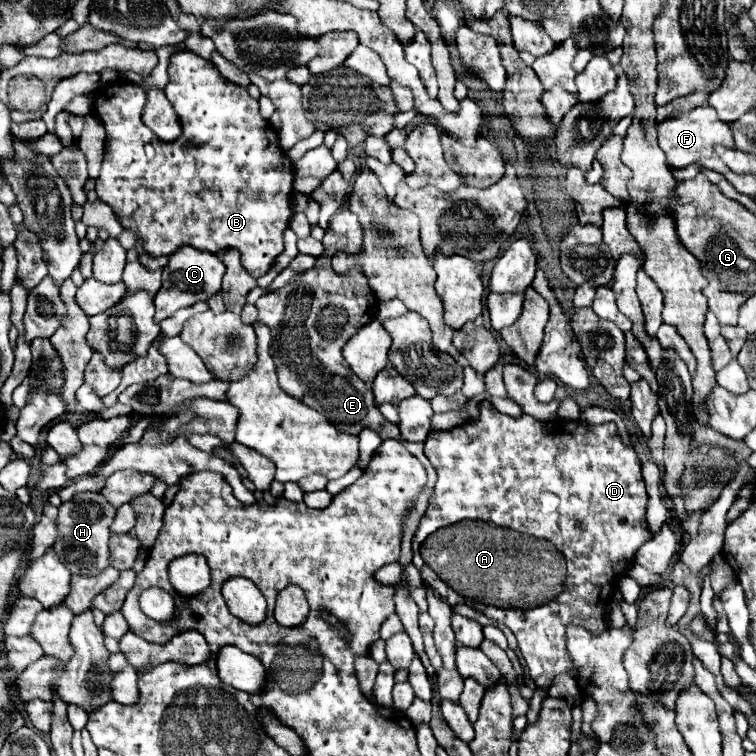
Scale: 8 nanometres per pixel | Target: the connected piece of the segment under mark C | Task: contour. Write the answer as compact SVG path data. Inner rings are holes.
M192 246L178 248L170 256L168 266L164 268L164 284L158 292L158 298L154 296L154 306L156 306L154 322L162 322L164 318L172 316L180 308L192 306L196 302L206 302L208 298L212 298L222 286L224 272L226 272L226 268L224 268L222 260L216 254L202 252L202 250L196 250Z

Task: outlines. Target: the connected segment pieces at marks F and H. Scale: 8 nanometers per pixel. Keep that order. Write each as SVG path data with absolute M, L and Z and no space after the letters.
M710 106L694 108L692 112L684 114L682 118L666 120L666 122L658 124L658 140L660 140L660 148L666 152L668 164L674 168L686 168L688 164L700 162L702 158L710 158L716 144L734 148L734 136L732 136L730 126L724 124L716 116L716 110Z
M78 492L72 500L68 502L62 502L58 506L58 520L56 520L56 526L58 526L58 532L60 536L56 538L56 544L54 544L54 550L56 554L60 556L60 562L72 572L72 574L82 574L82 576L96 576L100 574L102 570L106 570L110 566L110 552L108 552L108 540L110 540L110 524L114 520L114 514L116 514L116 508L108 504L108 500L104 500L104 496L100 492Z

